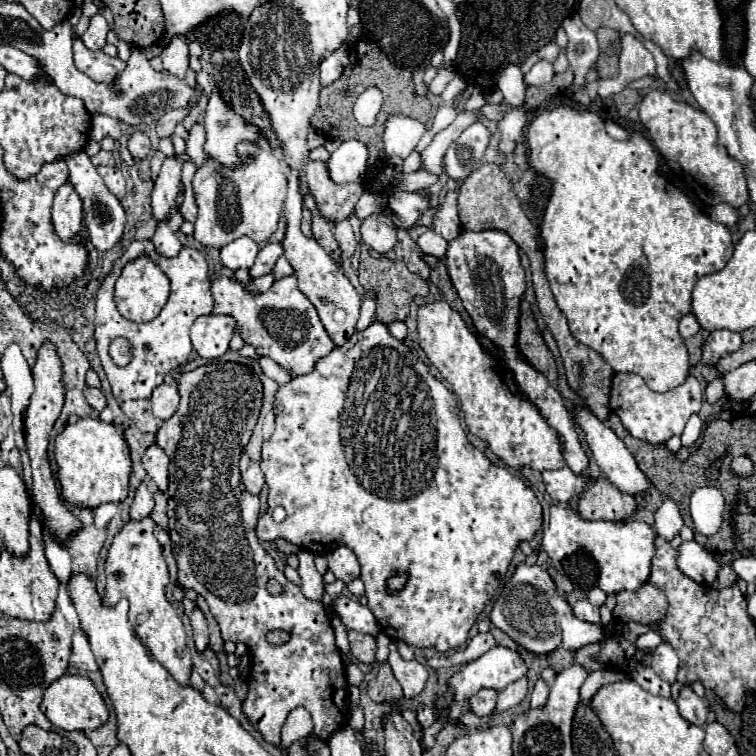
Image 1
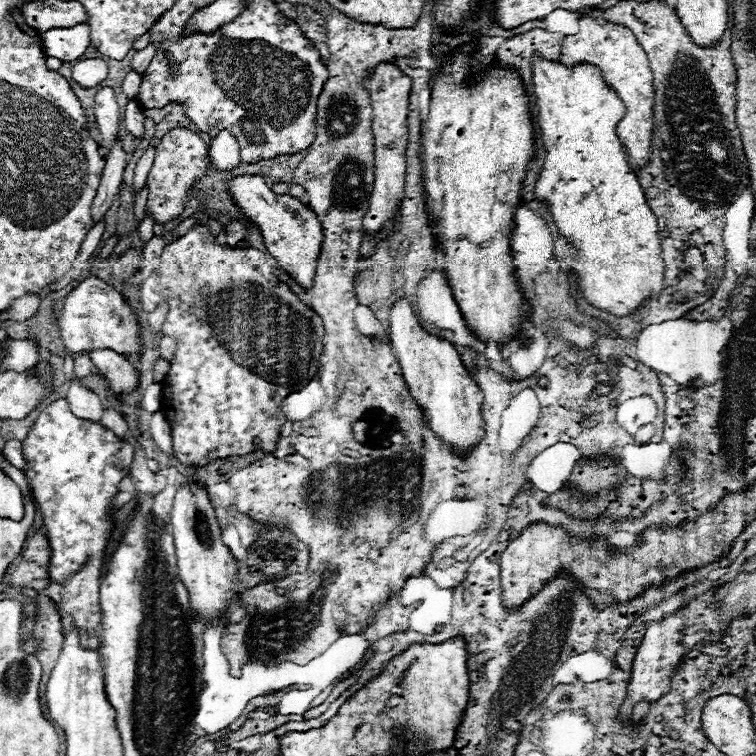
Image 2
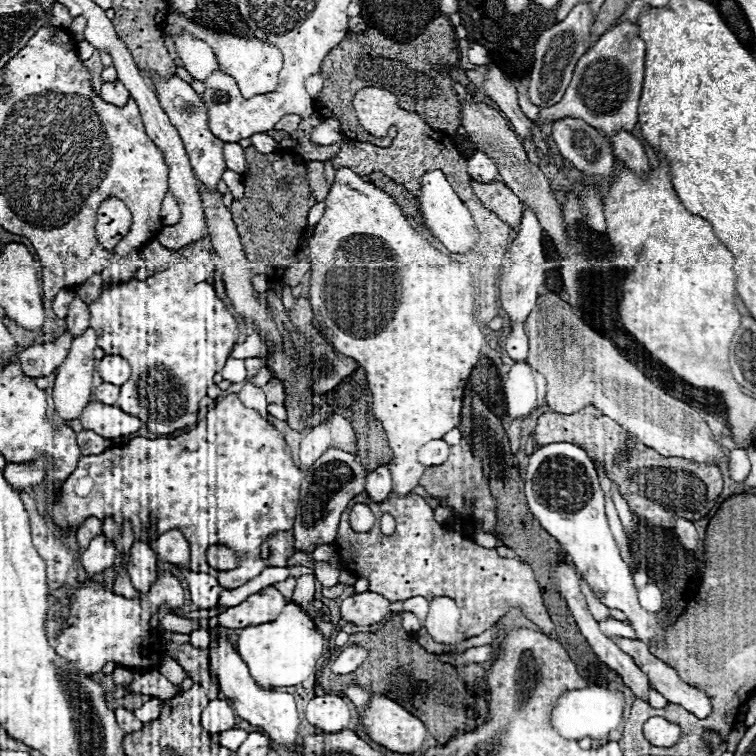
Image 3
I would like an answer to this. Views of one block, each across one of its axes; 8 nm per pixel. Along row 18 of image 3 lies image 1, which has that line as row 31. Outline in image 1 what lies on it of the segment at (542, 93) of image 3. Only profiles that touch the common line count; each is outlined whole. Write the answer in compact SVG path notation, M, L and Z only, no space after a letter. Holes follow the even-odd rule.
M578 14L564 18L562 28L568 36L566 56L568 56L570 68L574 70L574 84L584 86L586 72L594 68L594 62L598 60L596 34L590 28L586 28L586 24L580 20Z

